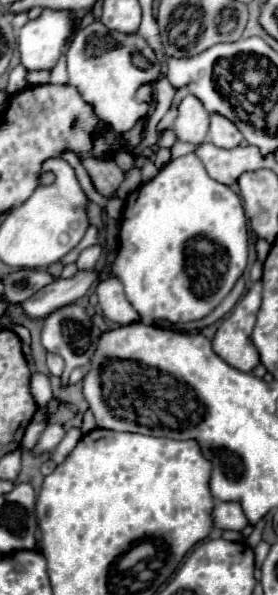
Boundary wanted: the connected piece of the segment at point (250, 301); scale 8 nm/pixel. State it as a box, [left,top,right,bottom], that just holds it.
[211,282,261,372]

